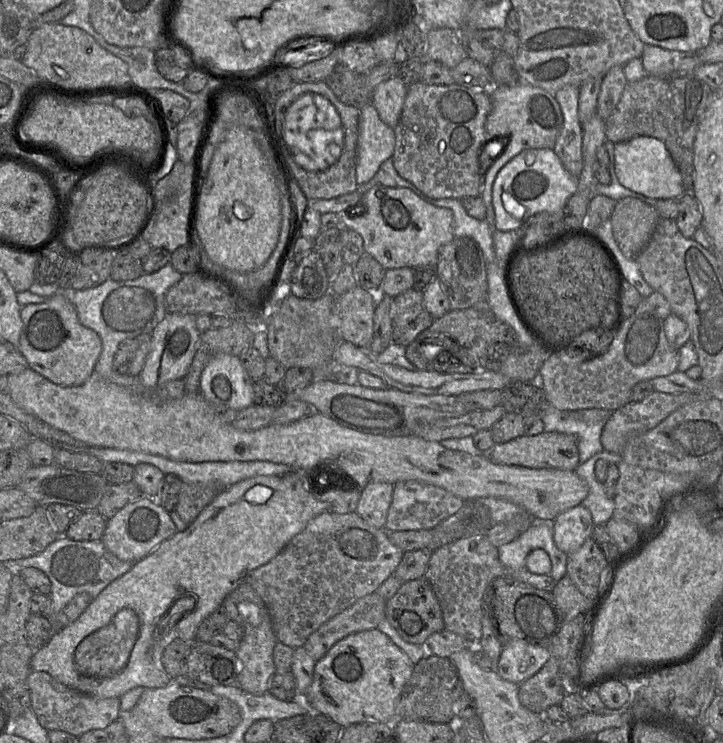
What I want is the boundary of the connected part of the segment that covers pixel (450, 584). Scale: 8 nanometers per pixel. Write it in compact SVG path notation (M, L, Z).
M483 534L458 539L433 551L424 578L438 597L445 629L457 633L473 644L482 637L484 595L498 577L512 577L535 588L552 590L556 581L551 575L534 574L527 569L507 569L499 557L499 550Z

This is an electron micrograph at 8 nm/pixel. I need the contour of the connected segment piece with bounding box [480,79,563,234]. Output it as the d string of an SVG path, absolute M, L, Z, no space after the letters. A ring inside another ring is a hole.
M520 79L515 86L493 86L487 91L491 98L492 108L485 122L485 130L492 138L490 141L499 140L499 142L486 144L488 168L484 162L484 179L480 197L486 206L485 220L491 226L493 234L493 231L497 229L492 205L492 186L498 172L507 162L525 149L553 149L563 124L563 115L554 95L544 89L523 83Z

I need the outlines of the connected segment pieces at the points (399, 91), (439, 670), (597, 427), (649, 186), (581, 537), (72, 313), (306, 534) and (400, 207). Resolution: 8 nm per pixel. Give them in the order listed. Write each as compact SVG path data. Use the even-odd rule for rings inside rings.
M397 77L381 82L372 92L371 103L381 120L394 128L401 116L407 94L407 85Z
M428 654L414 666L410 681L396 706L397 720L458 723L458 699L465 693L462 679L450 658Z
M549 405L538 415L544 423L544 431L570 434L577 438L579 463L582 464L604 450L602 430L612 412L597 408L560 411Z
M640 136L640 137L632 138L628 141L625 141L625 142L615 143L614 168L615 168L616 176L617 176L618 180L622 186L624 186L625 188L627 188L633 192L643 194L645 197L654 198L654 199L669 199L669 198L679 198L684 193L690 193L690 192L685 192L685 189L683 187L683 181L682 181L681 173L680 173L678 167L676 166L675 162L673 161L669 151L666 148L666 146L664 145L664 143L662 141L660 141L659 139L654 138L654 137Z
M577 505L559 514L554 521L554 542L566 554L576 551L592 537L594 522L588 508Z
M63 291L47 298L43 303L21 307L20 316L23 327L18 350L27 360L29 368L51 382L65 387L81 386L89 379L101 354L102 341L94 330L81 324L75 306L64 295Z
M324 512L313 518L269 563L254 570L248 582L270 613L278 642L292 648L304 646L310 635L358 599L375 592L397 569L404 550L393 544L384 529L368 524L357 512Z
M382 184L374 185L372 188L366 189L366 191L362 196L361 202L358 205L354 206L351 209L351 211L352 212L350 212L350 214L349 212L344 212L343 214L341 214L341 226L344 228L354 230L358 234L360 234L364 241L365 253L375 258L386 270L401 268L401 267L410 267L415 269L421 266L435 265L438 258L439 251L442 248L442 246L450 242L454 238L452 210L445 207L437 207L424 201L409 188L389 187L389 186L384 186Z

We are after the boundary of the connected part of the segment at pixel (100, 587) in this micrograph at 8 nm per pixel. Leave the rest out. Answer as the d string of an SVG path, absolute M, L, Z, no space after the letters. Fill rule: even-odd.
M60 536L41 553L18 560L4 562L3 565L13 574L22 567L34 567L43 571L51 581L50 597L52 599L51 613L47 617L54 633L62 628L57 625L57 614L78 594L88 593L96 598L112 581L127 573L133 563L122 561L112 554L102 540L74 541Z

